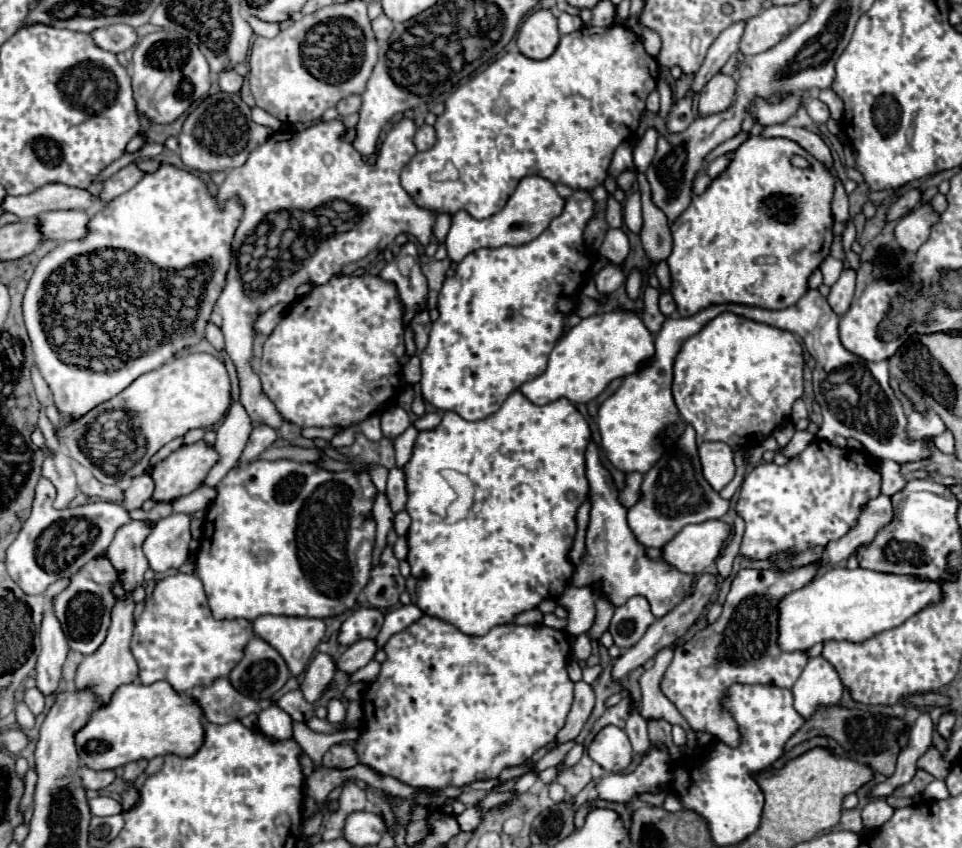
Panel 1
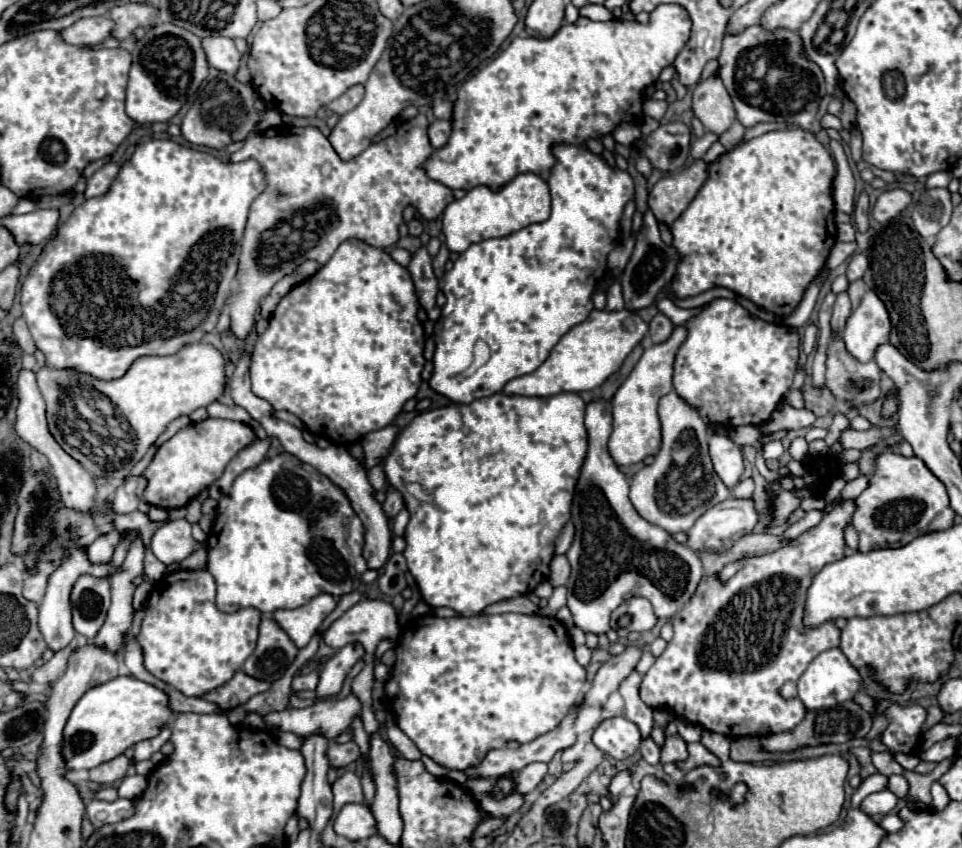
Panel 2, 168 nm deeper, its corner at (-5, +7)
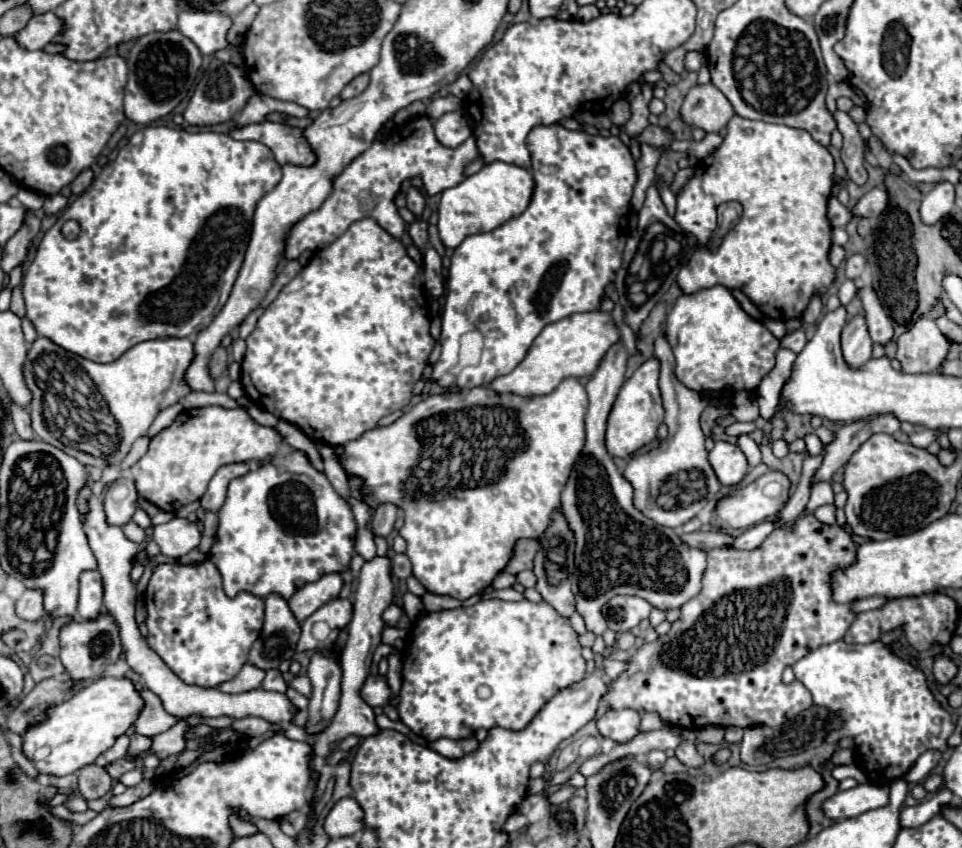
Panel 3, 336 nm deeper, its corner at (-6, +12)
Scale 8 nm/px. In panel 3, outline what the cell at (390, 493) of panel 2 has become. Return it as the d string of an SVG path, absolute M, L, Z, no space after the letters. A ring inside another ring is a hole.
M381 504L373 514L373 522L371 522L373 534L387 538L389 532L393 530L395 518L397 518L397 508L393 504Z

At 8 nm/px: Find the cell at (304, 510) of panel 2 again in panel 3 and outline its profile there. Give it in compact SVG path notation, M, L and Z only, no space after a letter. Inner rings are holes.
M275 464L259 466L257 470L233 480L227 488L227 500L217 512L219 528L215 534L215 544L209 550L209 560L223 574L223 588L229 596L245 590L259 598L271 592L291 598L291 594L309 584L317 582L329 572L343 572L347 566L339 562L339 556L331 544L331 534L341 534L341 530L353 522L353 512L349 504L333 490L317 486L309 476L291 474Z

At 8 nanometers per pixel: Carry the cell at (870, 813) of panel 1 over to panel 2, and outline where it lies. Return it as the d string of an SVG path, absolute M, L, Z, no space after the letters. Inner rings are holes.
M880 791L880 793L868 795L868 797L862 801L860 809L862 809L864 813L868 813L868 815L886 815L886 813L894 811L896 803L898 803L898 799L896 799L894 793L890 793L890 791Z

